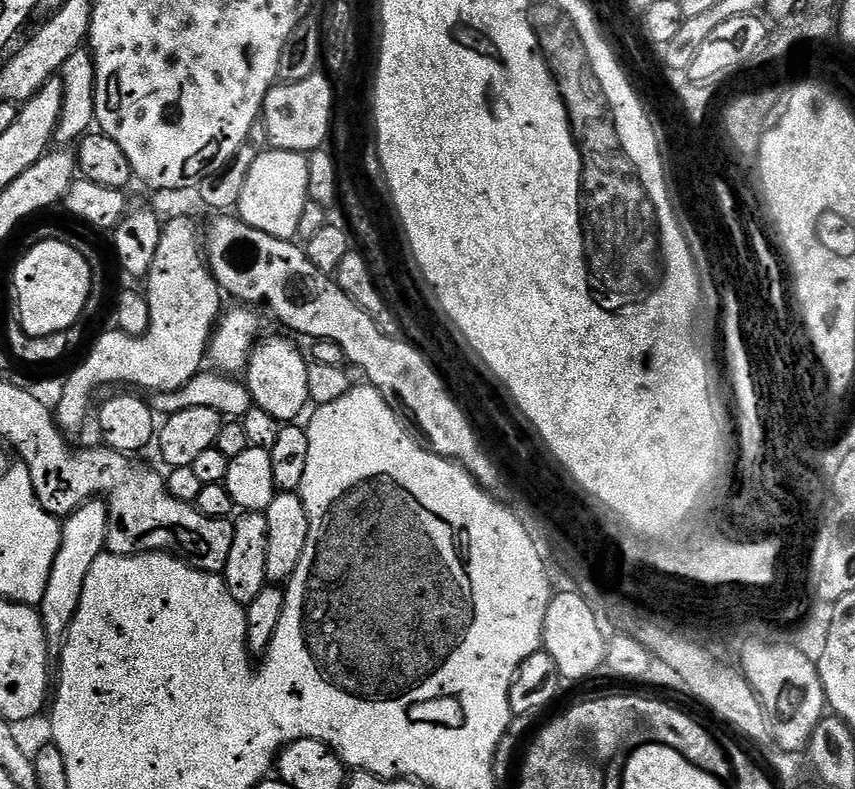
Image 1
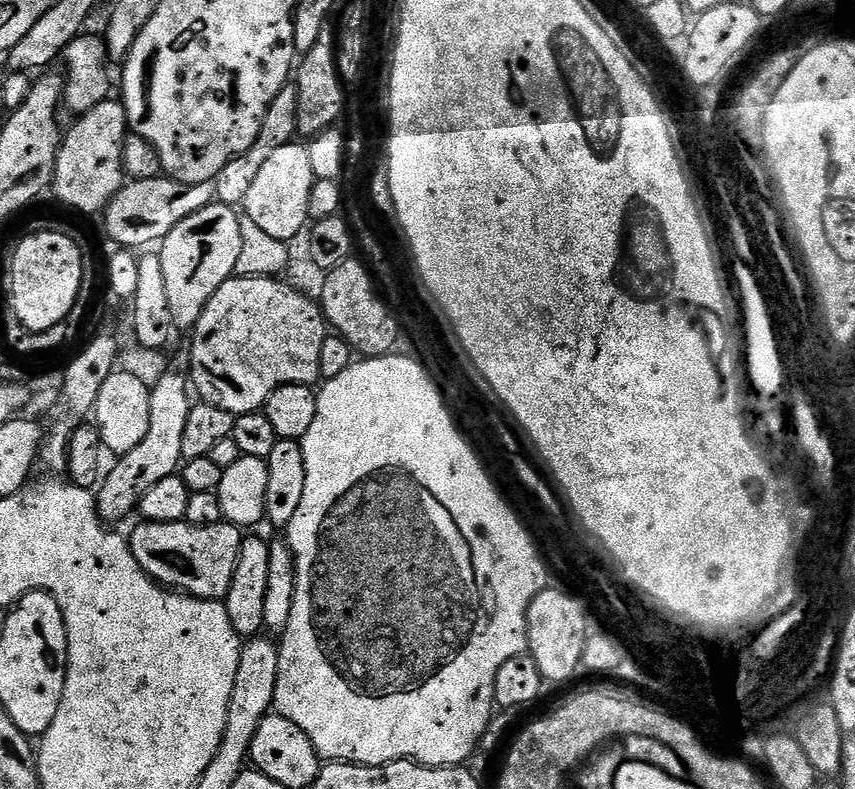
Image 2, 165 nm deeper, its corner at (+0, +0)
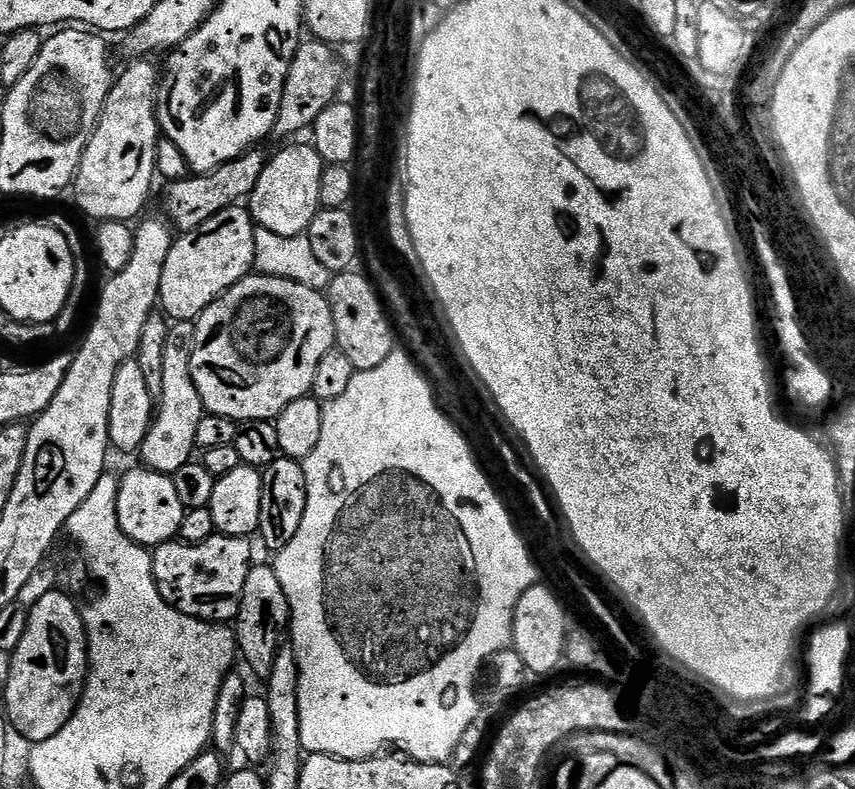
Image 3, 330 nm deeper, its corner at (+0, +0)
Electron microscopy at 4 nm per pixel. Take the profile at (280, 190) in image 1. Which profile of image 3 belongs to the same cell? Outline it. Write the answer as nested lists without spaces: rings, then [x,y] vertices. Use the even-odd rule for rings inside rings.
[[[292,142],[289,148],[284,148],[280,153],[277,154],[276,157],[269,159],[267,163],[264,165],[264,169],[262,170],[262,174],[258,178],[258,186],[254,186],[254,190],[252,191],[251,196],[248,197],[246,201],[246,207],[249,212],[252,214],[252,219],[255,221],[259,227],[265,228],[266,230],[270,230],[274,234],[282,234],[283,236],[303,236],[307,233],[308,227],[310,226],[310,222],[314,222],[314,218],[316,217],[316,213],[321,211],[320,206],[320,191],[322,190],[322,174],[325,170],[325,163],[323,158],[318,154],[318,150],[313,148],[311,143],[304,142],[304,144],[296,144],[300,142]]]

